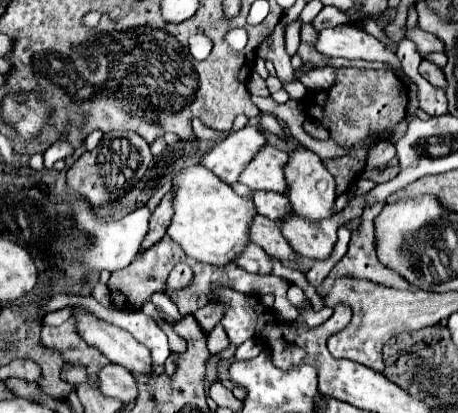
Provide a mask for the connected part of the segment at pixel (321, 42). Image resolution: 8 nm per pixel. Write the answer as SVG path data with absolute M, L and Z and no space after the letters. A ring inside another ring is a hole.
M339 25L333 29L323 29L317 39L317 51L327 57L343 59L365 59L365 61L383 61L393 67L394 72L404 81L408 78L402 69L401 62L385 43L365 33L355 25Z

